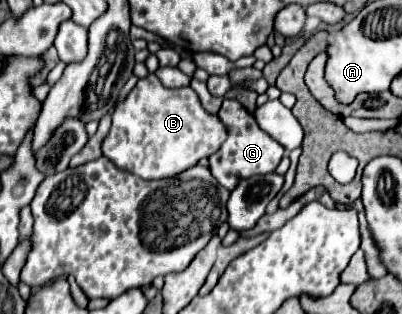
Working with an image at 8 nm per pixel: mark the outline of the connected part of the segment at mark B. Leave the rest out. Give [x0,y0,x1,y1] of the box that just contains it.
[101,75,227,179]

